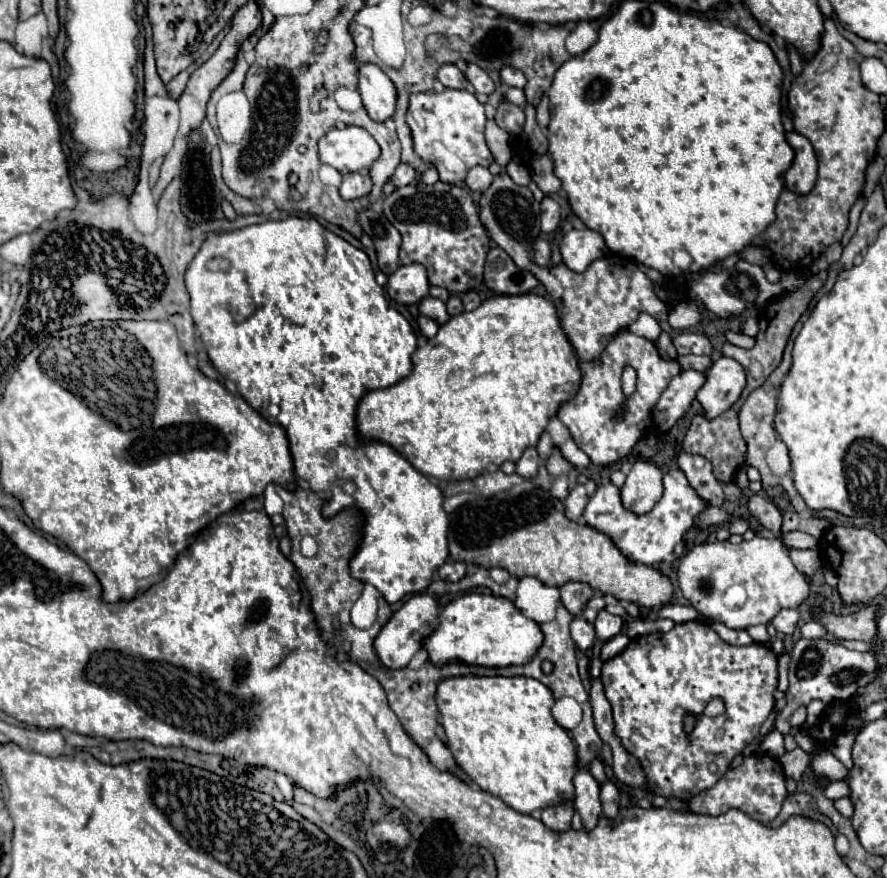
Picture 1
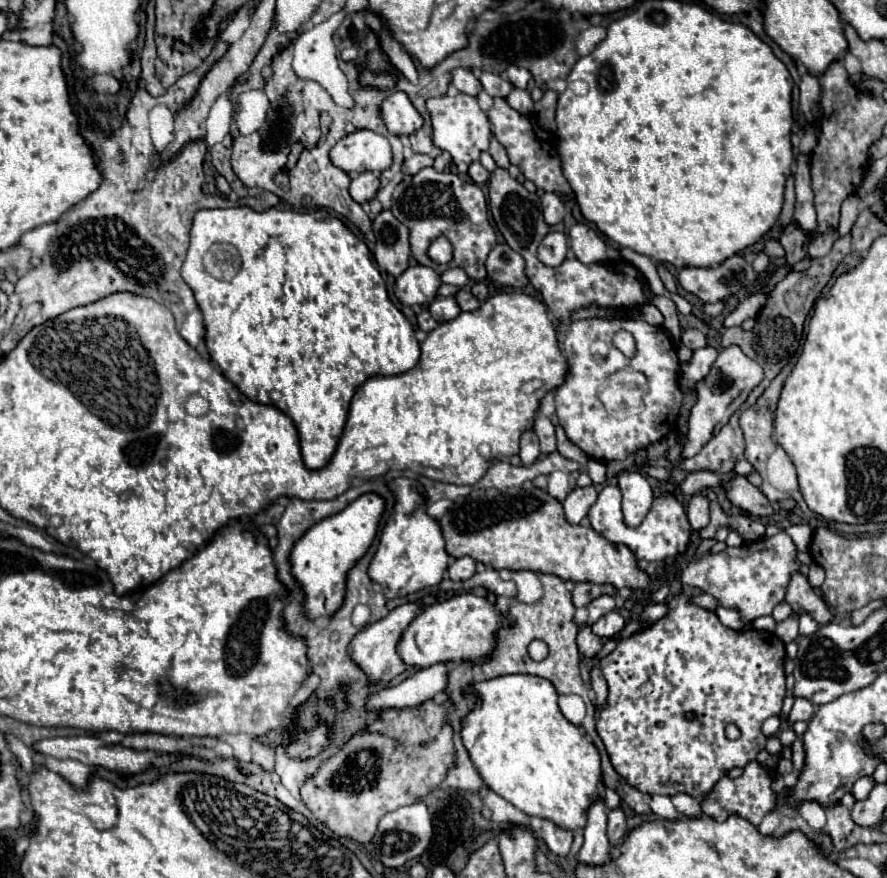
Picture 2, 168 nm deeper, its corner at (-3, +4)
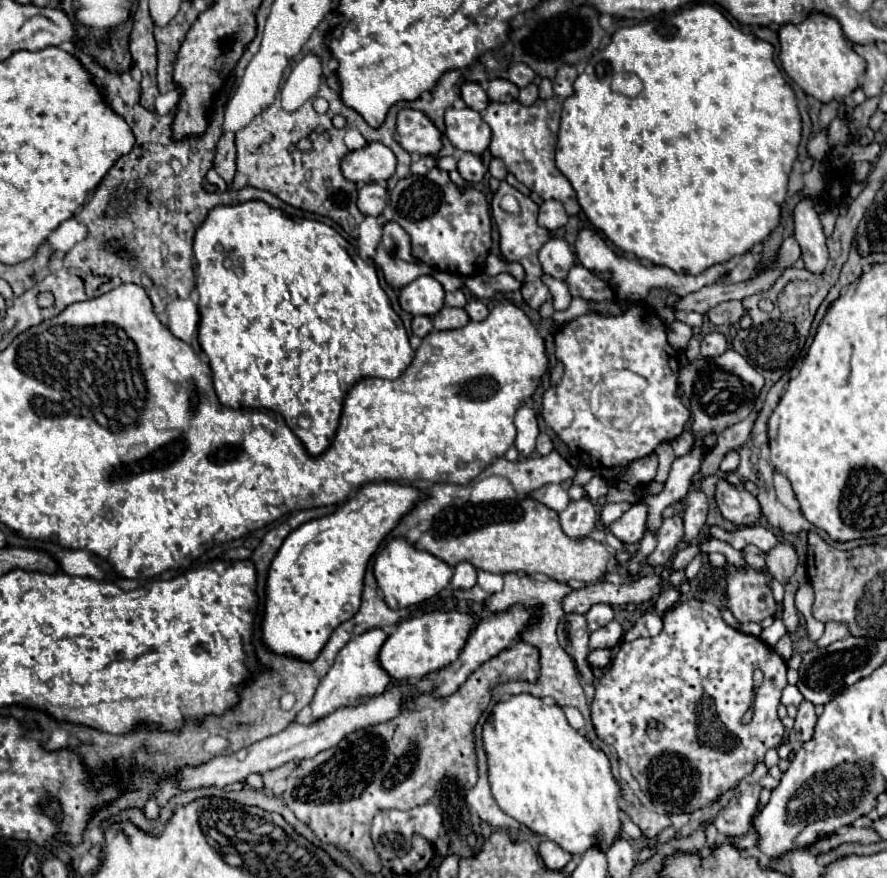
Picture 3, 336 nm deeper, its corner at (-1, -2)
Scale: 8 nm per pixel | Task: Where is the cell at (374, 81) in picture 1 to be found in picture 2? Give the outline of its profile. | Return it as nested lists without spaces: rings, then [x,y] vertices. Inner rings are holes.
[[[394,93],[382,103],[382,117],[392,135],[412,135],[424,125],[424,117],[416,111],[406,93]]]

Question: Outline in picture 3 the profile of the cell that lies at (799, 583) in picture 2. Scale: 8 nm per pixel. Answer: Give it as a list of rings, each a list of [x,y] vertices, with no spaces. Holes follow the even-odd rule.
[[[778,543],[774,549],[768,551],[766,565],[776,581],[780,581],[782,585],[788,585],[796,571],[796,565],[798,565],[796,551],[786,543]]]

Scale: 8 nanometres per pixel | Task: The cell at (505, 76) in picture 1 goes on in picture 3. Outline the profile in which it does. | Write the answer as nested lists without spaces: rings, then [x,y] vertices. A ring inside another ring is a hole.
[[[516,63],[516,65],[512,65],[508,69],[508,81],[512,81],[520,89],[530,85],[532,79],[534,79],[534,71],[528,65],[524,65],[524,63]]]

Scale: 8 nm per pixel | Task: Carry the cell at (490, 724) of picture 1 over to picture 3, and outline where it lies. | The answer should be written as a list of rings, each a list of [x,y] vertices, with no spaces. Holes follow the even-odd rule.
[[[530,693],[498,701],[482,727],[482,743],[488,759],[488,783],[498,807],[534,833],[546,835],[572,855],[582,855],[590,845],[608,847],[620,835],[620,787],[610,773],[608,757],[568,725],[558,705],[548,705]]]

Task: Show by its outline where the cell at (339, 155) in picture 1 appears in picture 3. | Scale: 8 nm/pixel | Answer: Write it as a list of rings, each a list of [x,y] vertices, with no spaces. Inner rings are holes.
[[[368,143],[362,149],[350,151],[342,159],[342,173],[354,183],[374,183],[386,181],[394,175],[396,157],[382,143]]]

